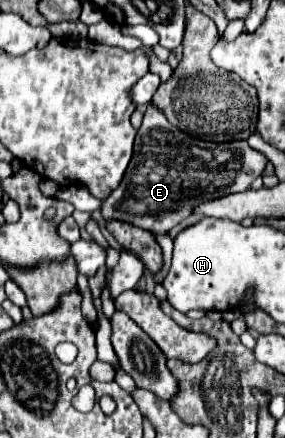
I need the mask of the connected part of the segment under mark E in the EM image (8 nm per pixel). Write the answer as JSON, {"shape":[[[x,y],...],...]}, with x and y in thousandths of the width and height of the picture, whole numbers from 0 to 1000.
{"shape":[[[523,240],[474,313],[460,372],[418,427],[361,459],[354,486],[375,505],[439,505],[544,537],[593,532],[642,500],[670,495],[705,463],[874,432],[881,413],[923,395],[937,368],[860,317],[747,326],[670,313],[607,290],[565,253]]]}

